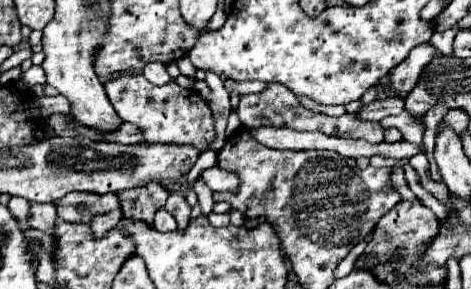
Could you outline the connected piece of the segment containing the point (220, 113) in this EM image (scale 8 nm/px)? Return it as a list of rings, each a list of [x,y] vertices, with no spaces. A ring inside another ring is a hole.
[[[205,71],[205,81],[211,87],[211,99],[209,99],[209,107],[213,111],[215,117],[215,131],[217,131],[217,141],[213,145],[213,151],[219,151],[225,145],[225,125],[227,125],[227,117],[231,113],[231,103],[229,103],[229,93],[223,87],[223,81],[219,79],[217,73],[213,71]]]

